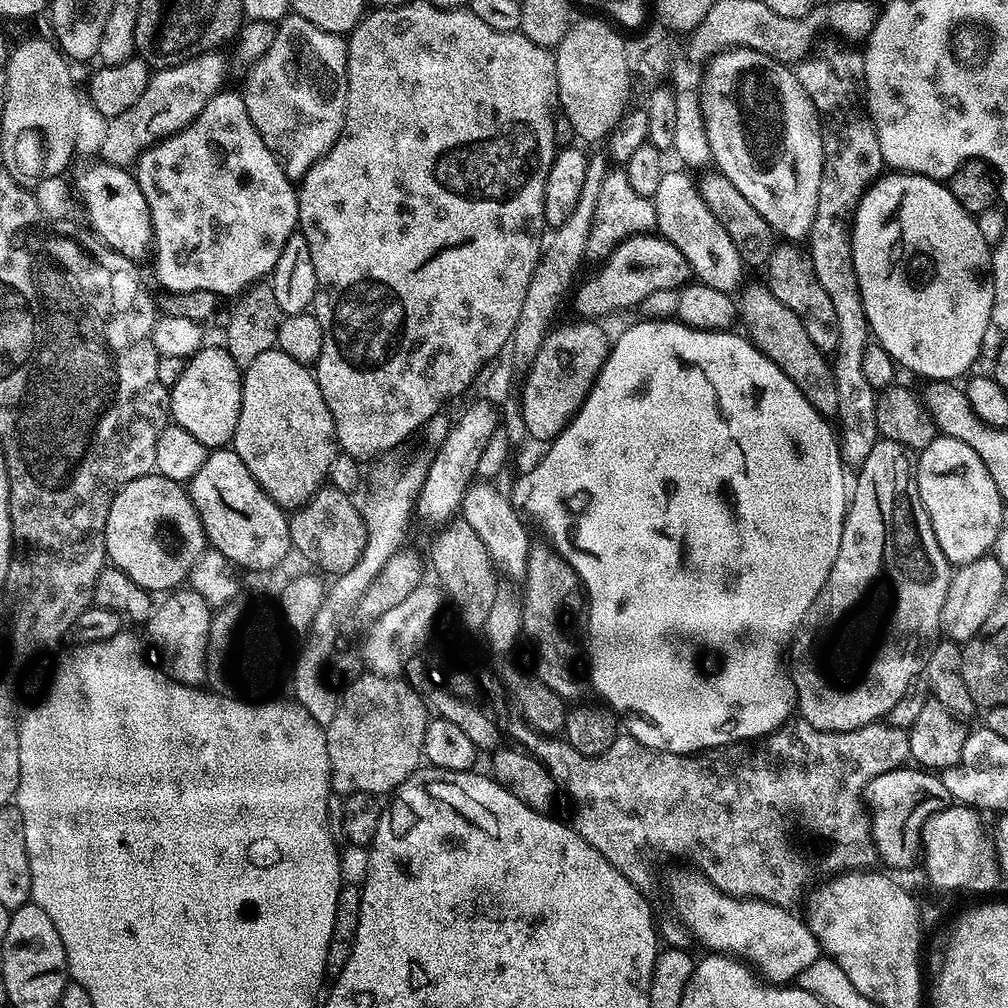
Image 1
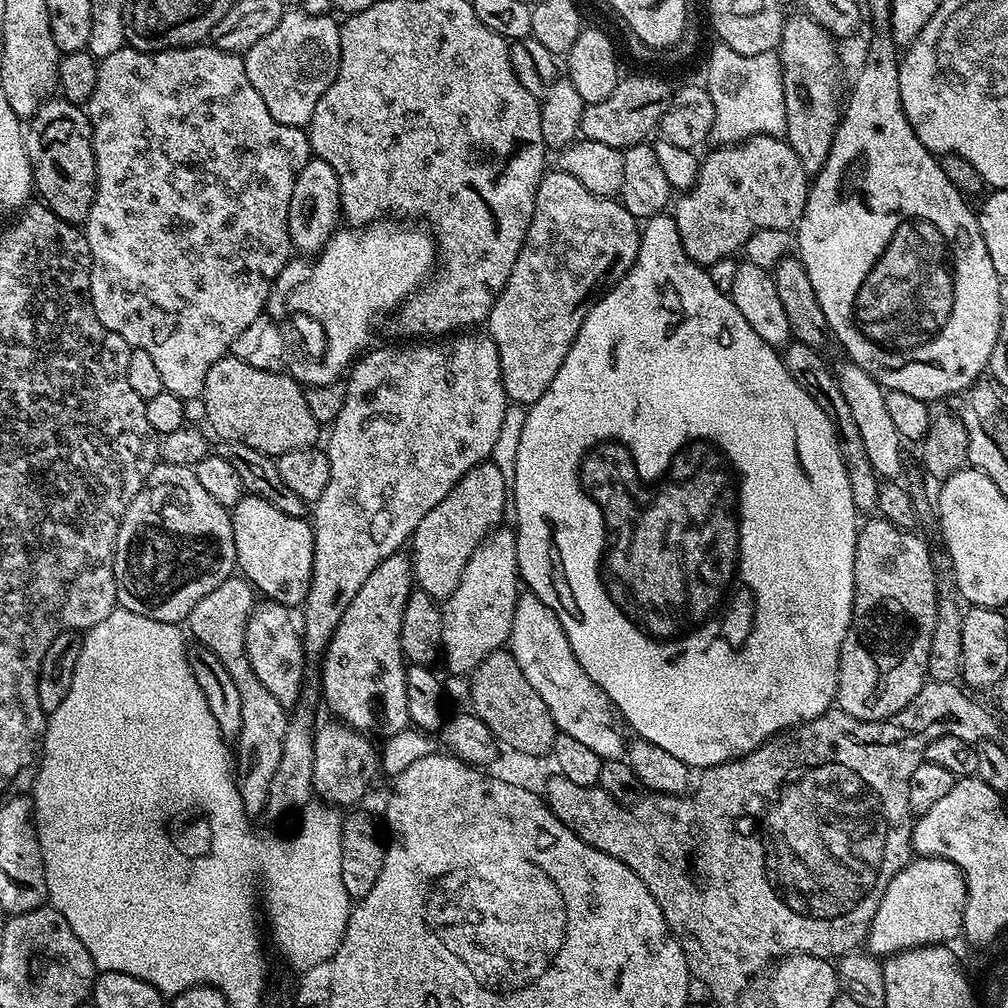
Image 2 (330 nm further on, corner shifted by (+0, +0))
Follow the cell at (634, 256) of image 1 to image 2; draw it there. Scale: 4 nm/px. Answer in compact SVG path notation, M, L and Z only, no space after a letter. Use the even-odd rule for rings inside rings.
M545 171L536 187L534 214L522 250L486 321L487 335L498 346L502 386L513 405L531 406L546 394L550 382L554 382L554 374L562 370L562 362L566 362L566 354L570 354L570 346L578 338L586 314L601 294L632 269L638 258L641 231L636 217L624 209L619 199L590 194L578 178L570 178L565 172Z

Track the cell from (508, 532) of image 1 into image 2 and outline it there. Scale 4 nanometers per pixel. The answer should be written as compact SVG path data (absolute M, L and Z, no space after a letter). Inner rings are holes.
M526 592L519 597L508 650L521 667L526 682L534 686L546 704L559 733L585 743L603 760L621 759L625 755L626 726L618 719L612 700L583 670L557 615L532 593Z

